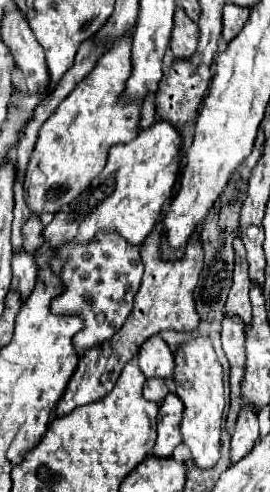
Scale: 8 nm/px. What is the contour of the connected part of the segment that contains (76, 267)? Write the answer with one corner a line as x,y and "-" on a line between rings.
98,232
96,240
88,244
64,242
54,250
50,260
52,272
62,280
62,292
52,298
52,314
56,316
80,316
84,328
74,336
74,350
84,356
90,348
104,344
112,338
112,332
120,330
120,324
128,318
134,296
140,288
144,266
140,258
140,246
128,244
118,232

